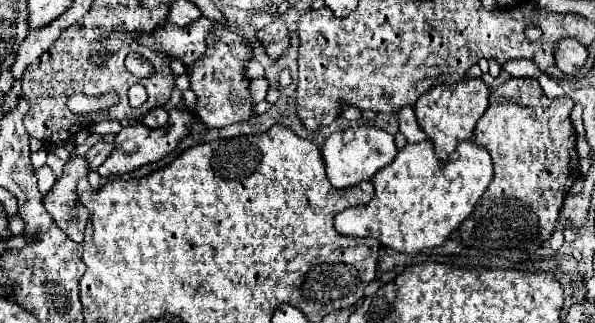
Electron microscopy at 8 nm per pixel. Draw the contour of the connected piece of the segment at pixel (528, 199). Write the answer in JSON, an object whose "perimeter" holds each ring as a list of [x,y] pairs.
{"perimeter":[[[513,77],[513,79],[505,81],[503,85],[499,85],[497,89],[491,91],[491,95],[489,95],[489,107],[487,107],[487,111],[483,113],[483,117],[479,119],[479,123],[477,123],[477,127],[475,127],[475,137],[473,137],[473,139],[475,139],[477,145],[489,149],[489,153],[491,153],[491,157],[493,157],[495,177],[493,177],[493,181],[489,183],[487,191],[483,193],[483,197],[477,201],[477,205],[475,205],[475,209],[473,209],[473,213],[471,213],[471,217],[467,217],[467,221],[463,221],[463,225],[461,225],[461,239],[463,239],[465,245],[469,245],[469,247],[479,247],[479,249],[503,249],[503,247],[507,247],[507,249],[533,251],[533,249],[541,247],[541,245],[549,239],[549,235],[551,235],[553,229],[555,229],[555,223],[557,223],[561,205],[563,205],[563,201],[565,201],[565,195],[569,193],[569,189],[573,187],[575,179],[579,177],[579,157],[577,157],[577,151],[575,151],[575,139],[577,139],[577,137],[575,137],[575,129],[573,129],[571,117],[569,117],[573,105],[575,105],[575,103],[573,103],[569,97],[561,97],[561,101],[549,99],[549,97],[543,93],[539,81],[535,81],[535,79],[531,79],[531,77],[517,77],[517,79]]]}

